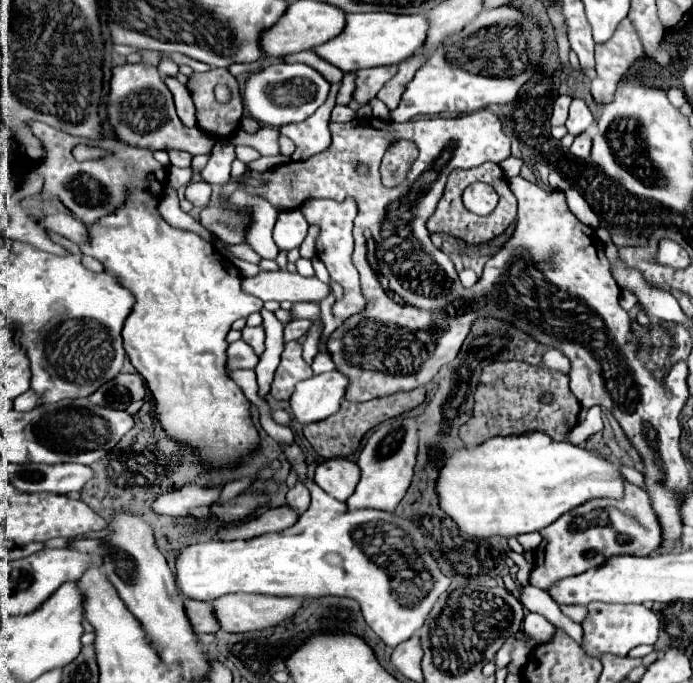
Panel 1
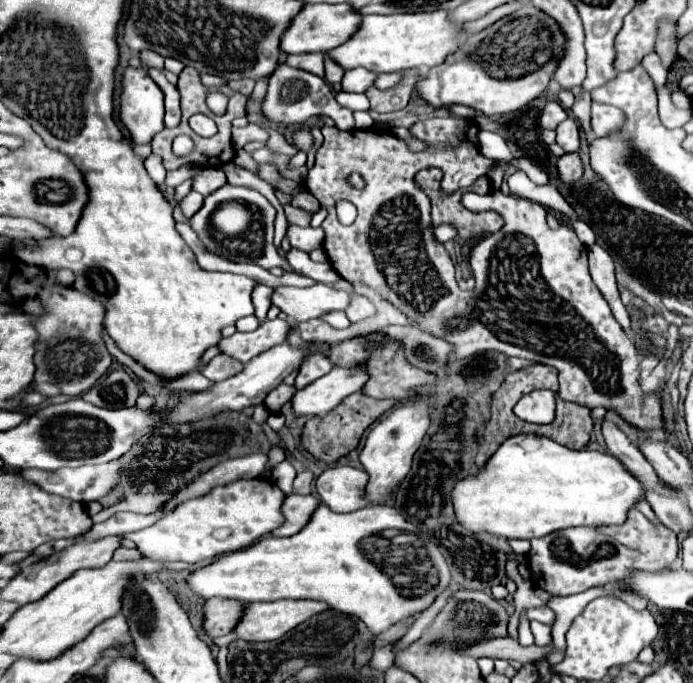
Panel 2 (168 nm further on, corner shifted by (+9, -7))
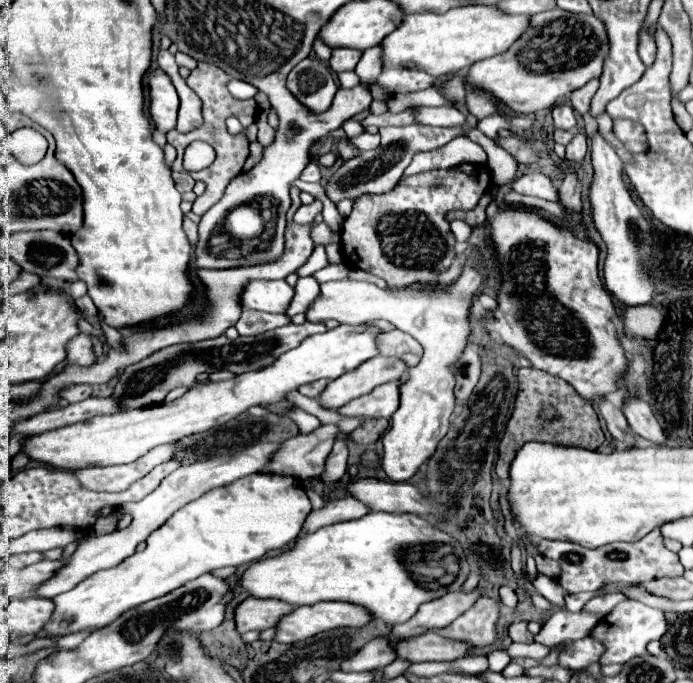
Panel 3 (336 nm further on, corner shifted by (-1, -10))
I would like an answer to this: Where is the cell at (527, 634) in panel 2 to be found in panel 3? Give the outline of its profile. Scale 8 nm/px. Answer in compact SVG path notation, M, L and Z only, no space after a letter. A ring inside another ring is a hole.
M556 608L548 622L542 626L542 634L538 632L534 641L544 646L556 646L562 642L574 642L588 636L588 628L596 624L600 616L586 614L586 612L568 612L566 608Z

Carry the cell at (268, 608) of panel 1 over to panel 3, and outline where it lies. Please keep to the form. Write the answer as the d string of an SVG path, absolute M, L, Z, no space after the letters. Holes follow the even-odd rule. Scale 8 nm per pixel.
M318 602L312 606L298 606L294 612L280 618L274 640L280 644L292 644L332 628L360 628L370 620L372 616L362 606L350 602Z

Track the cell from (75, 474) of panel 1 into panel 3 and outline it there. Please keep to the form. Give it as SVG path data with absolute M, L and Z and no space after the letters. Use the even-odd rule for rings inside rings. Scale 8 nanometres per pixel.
M156 446L142 458L130 462L130 464L120 464L120 466L106 466L106 468L84 468L78 472L72 472L80 484L86 490L94 492L122 492L136 480L144 478L154 466L166 462L172 458L174 446Z

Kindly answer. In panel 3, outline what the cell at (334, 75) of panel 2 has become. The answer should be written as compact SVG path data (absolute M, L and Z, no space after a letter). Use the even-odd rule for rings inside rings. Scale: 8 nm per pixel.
M336 48L332 50L332 58L330 58L330 68L340 74L340 72L346 72L346 70L354 70L356 62L360 60L362 52L360 50L350 50L350 48Z

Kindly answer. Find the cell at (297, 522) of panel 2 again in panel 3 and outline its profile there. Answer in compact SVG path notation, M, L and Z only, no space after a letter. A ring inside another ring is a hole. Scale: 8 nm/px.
M350 496L340 498L340 500L326 500L320 510L312 510L306 516L304 526L302 526L302 534L312 534L322 526L344 522L344 520L354 520L354 518L360 518L368 512L370 512L368 508L358 504L358 500L354 500Z

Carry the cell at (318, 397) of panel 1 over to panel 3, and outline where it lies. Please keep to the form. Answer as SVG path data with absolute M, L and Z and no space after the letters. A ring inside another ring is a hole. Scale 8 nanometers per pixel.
M374 356L372 360L366 360L364 364L360 364L356 370L346 372L344 376L332 380L322 392L322 396L318 398L318 402L324 408L338 410L350 400L362 394L368 394L376 386L398 380L404 374L404 368L406 364L398 358Z

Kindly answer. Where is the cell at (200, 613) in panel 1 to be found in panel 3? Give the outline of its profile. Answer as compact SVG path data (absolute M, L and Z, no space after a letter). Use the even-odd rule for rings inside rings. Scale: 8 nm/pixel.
M246 598L240 602L234 610L234 620L236 620L236 630L240 634L256 630L262 632L266 628L274 628L276 622L294 610L294 606L284 604L280 600L258 600L258 598Z

